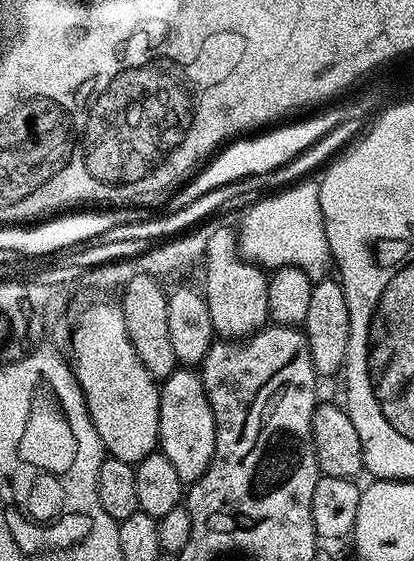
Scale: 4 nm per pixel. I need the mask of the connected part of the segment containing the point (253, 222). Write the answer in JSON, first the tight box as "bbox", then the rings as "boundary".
{"bbox":[238,178,334,281],"boundary":[[[315,178],[297,181],[283,191],[253,203],[244,217],[244,224],[238,227],[238,242],[243,258],[265,269],[298,267],[316,281],[329,274],[328,266],[331,268],[334,260],[324,228],[320,185]]]}

